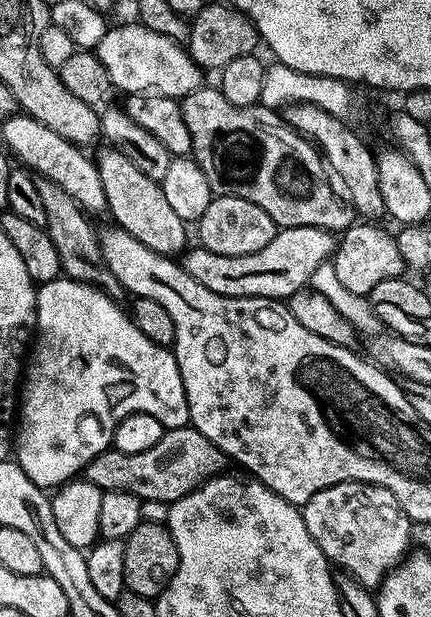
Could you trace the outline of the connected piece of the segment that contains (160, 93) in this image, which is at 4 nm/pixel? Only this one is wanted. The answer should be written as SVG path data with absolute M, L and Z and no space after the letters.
M135 21L129 25L108 28L101 43L95 48L95 54L104 65L112 88L119 89L128 96L142 93L179 101L202 88L205 83L204 70L192 60L191 54L180 42L155 31L149 31L147 27Z

